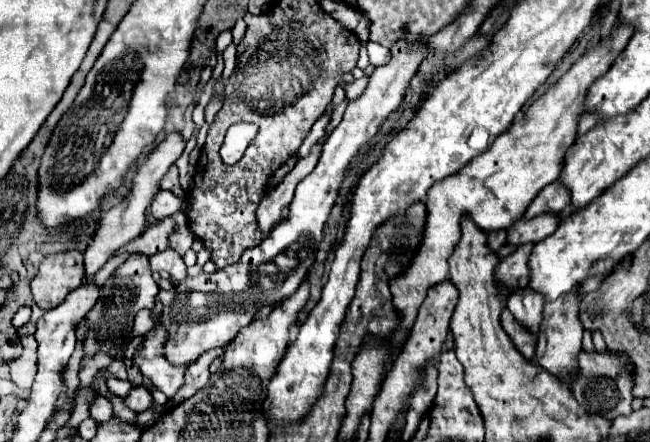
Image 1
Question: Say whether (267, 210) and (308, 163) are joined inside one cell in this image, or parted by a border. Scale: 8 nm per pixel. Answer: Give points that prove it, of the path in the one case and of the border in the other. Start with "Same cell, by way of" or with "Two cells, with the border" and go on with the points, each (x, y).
Same cell, by way of (284, 198), (288, 188)

